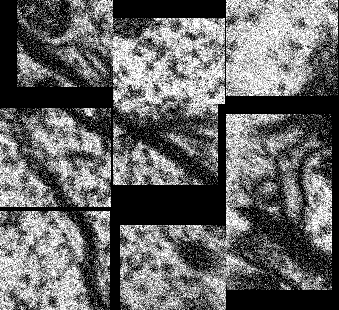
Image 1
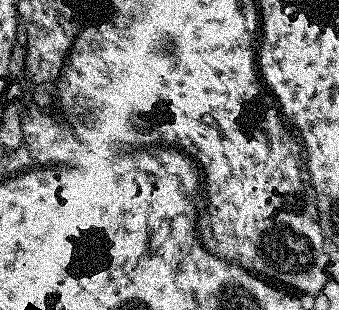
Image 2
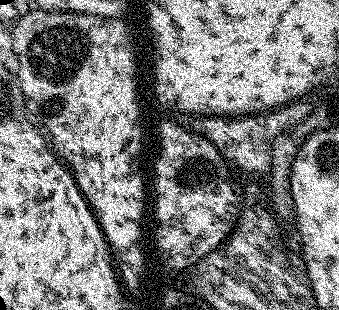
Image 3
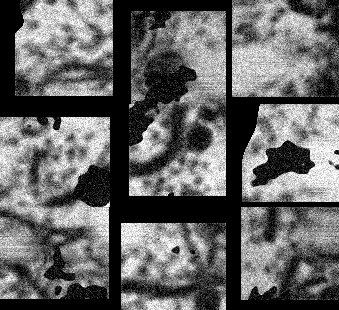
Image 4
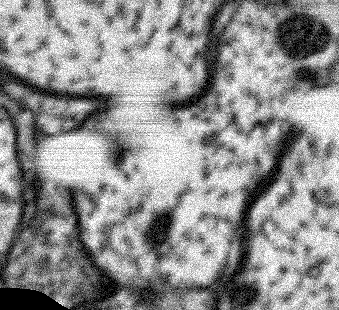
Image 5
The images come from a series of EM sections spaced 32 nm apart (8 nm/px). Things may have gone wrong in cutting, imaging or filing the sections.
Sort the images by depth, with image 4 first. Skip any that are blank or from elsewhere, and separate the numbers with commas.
4, 1, 5, 3, 2

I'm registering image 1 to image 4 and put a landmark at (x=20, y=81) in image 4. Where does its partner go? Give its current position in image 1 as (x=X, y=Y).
(x=67, y=25)

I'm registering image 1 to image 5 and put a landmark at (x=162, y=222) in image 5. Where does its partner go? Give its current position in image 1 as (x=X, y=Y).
(x=191, y=252)

